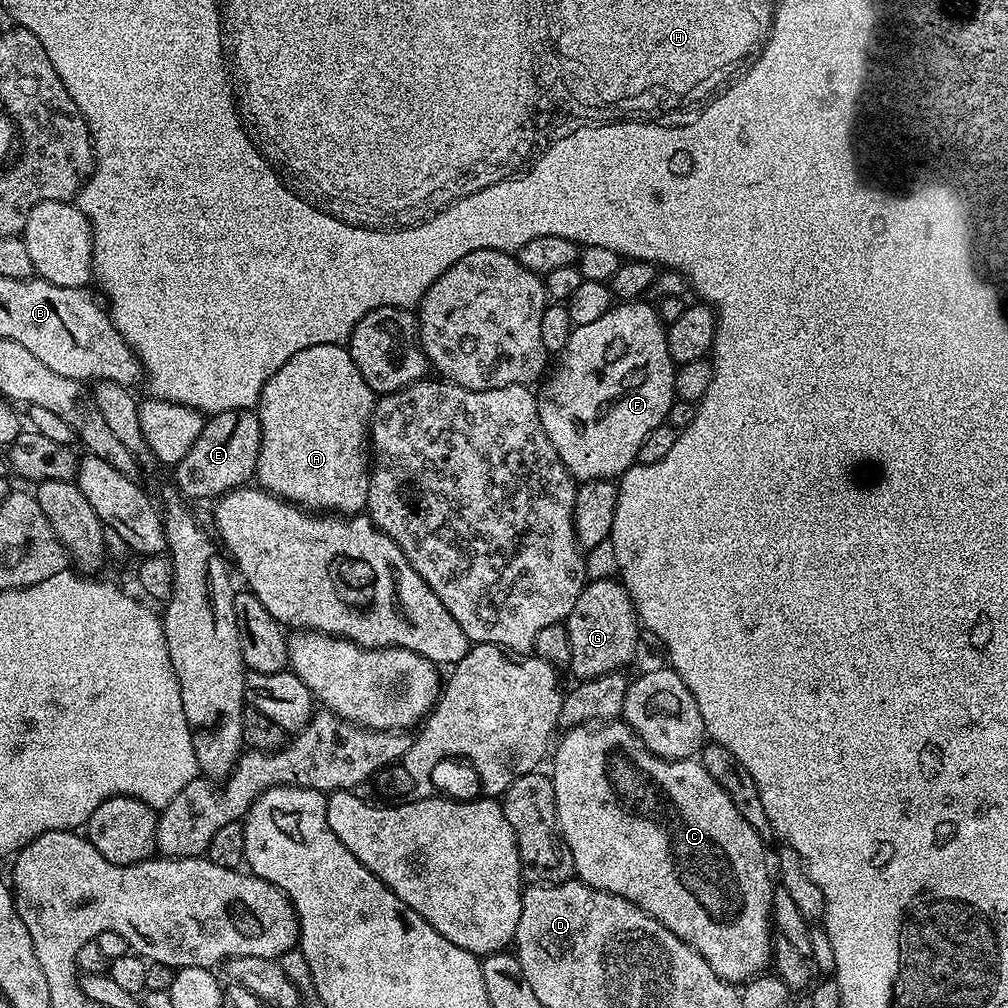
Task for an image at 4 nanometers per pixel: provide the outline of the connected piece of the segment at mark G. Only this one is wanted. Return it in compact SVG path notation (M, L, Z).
M619 579L592 580L584 585L574 610L566 621L570 634L570 662L567 667L576 675L577 681L593 680L611 672L627 669L627 664L640 648L641 625L636 615L636 605Z

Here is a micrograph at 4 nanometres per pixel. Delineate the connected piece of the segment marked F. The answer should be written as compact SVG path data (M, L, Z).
M643 299L617 303L609 312L602 314L602 318L589 322L586 326L573 327L570 342L566 342L564 349L555 357L554 367L547 373L543 383L539 385L536 405L538 406L538 418L542 422L542 430L546 430L546 438L550 438L554 450L558 450L558 458L562 458L566 470L577 482L586 480L615 481L617 478L623 477L636 463L638 446L642 446L646 434L650 434L650 430L654 430L654 426L667 421L672 401L676 399L674 378L678 366L670 358L670 350L666 346L666 326L660 321L660 315L657 314L655 307L651 303L649 305L644 303Z

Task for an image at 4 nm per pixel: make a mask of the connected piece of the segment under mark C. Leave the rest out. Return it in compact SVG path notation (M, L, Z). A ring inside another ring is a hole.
M600 722L595 726L577 727L575 730L569 731L567 735L568 737L566 737L560 745L558 745L559 743L555 745L554 751L551 753L550 761L552 760L552 768L550 767L550 775L552 778L552 785L554 786L554 798L556 799L556 809L558 810L560 832L564 836L566 846L572 855L572 861L576 867L575 875L579 880L581 880L583 884L590 885L591 888L597 888L603 892L609 892L615 896L626 898L632 902L634 906L638 906L642 910L646 910L646 914L650 914L655 920L662 922L662 926L666 926L666 930L670 930L674 934L678 934L678 938L682 938L691 946L691 948L694 949L695 952L702 954L702 958L706 958L706 962L710 962L710 970L714 970L714 974L718 974L718 978L727 980L730 984L740 986L751 980L752 977L761 975L761 973L769 967L772 959L772 943L774 935L774 925L772 923L772 894L774 891L774 876L773 873L772 876L768 873L768 864L764 861L764 848L766 848L766 842L760 839L758 834L754 832L753 827L750 826L750 823L746 822L745 818L742 818L737 807L734 806L733 802L730 802L730 796L726 794L726 790L724 790L722 786L720 786L718 782L716 782L714 778L706 772L699 759L663 760L662 758L655 756L655 754L650 750L646 750L643 742L637 738L634 734L634 730L629 726L629 724L623 722Z

